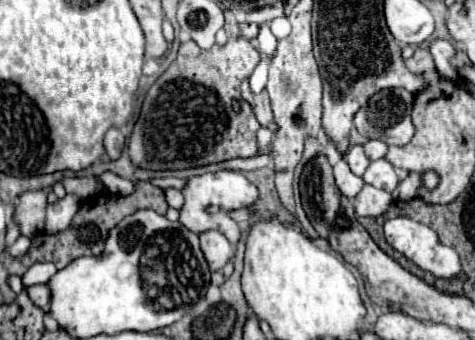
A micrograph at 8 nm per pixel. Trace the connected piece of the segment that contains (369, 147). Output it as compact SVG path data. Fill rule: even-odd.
M367 140L365 142L365 152L367 152L367 158L369 160L379 160L379 158L385 158L387 154L387 144L381 142L381 140Z

